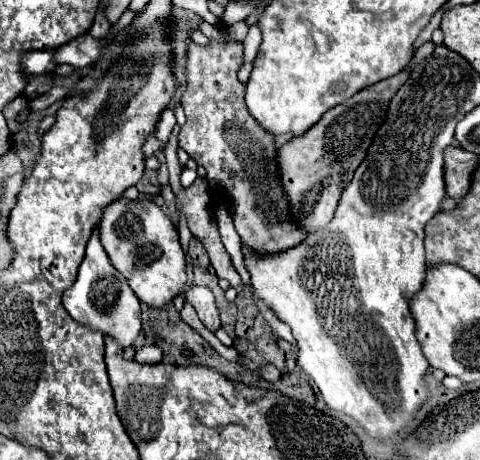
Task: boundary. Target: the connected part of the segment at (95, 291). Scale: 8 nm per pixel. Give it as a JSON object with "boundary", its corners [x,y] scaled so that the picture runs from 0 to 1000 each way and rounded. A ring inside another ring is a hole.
{"boundary":[[[194,500],[190,517],[181,526],[181,552],[173,561],[173,574],[165,578],[160,609],[131,639],[131,665],[148,683],[152,696],[160,696],[185,713],[198,713],[198,717],[215,722],[219,730],[231,730],[256,757],[277,752],[285,730],[298,717],[290,648],[269,626],[269,617],[256,609],[256,600],[244,587],[235,587],[223,552],[206,526],[202,500]]]}

